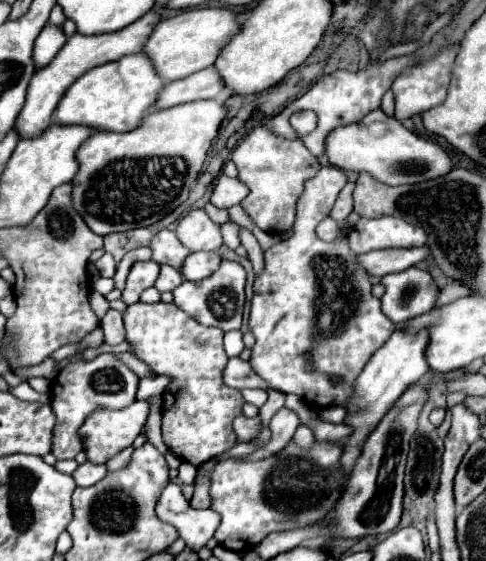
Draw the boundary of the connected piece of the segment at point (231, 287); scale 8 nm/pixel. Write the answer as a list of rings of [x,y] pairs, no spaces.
[[[222,260],[220,268],[200,280],[200,282],[188,282],[184,280],[172,294],[174,294],[174,304],[184,310],[186,314],[190,314],[192,318],[196,318],[198,322],[202,322],[204,326],[216,326],[224,332],[228,330],[238,330],[242,324],[242,314],[244,314],[244,286],[246,286],[246,272],[238,262],[232,260]]]

